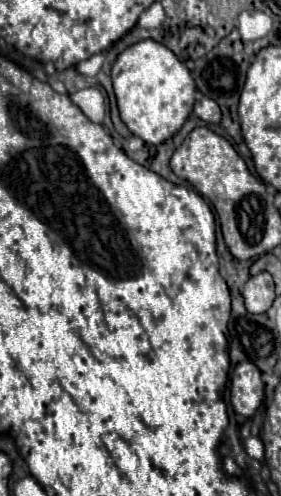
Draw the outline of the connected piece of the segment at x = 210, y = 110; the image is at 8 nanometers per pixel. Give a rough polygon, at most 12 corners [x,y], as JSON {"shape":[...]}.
{"shape":[[200,98],[194,114],[208,124],[220,124],[218,104],[212,98]]}

